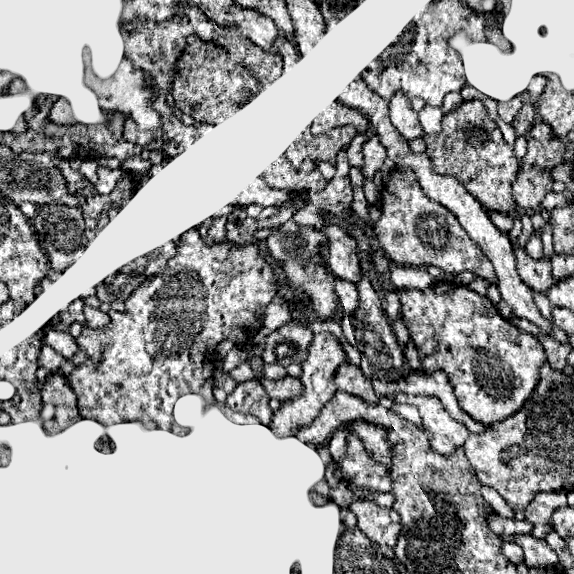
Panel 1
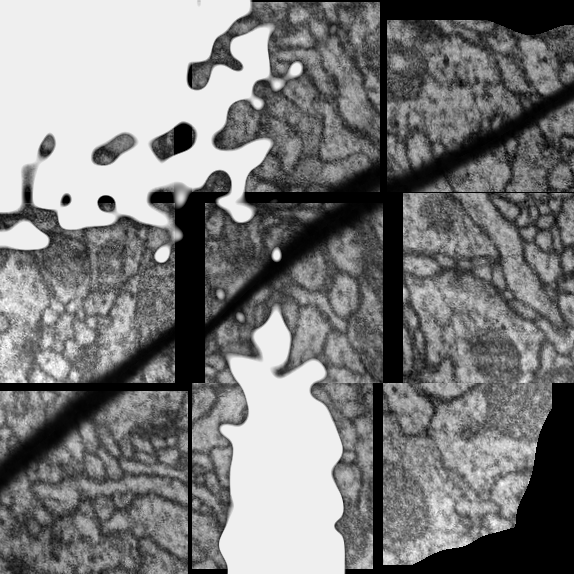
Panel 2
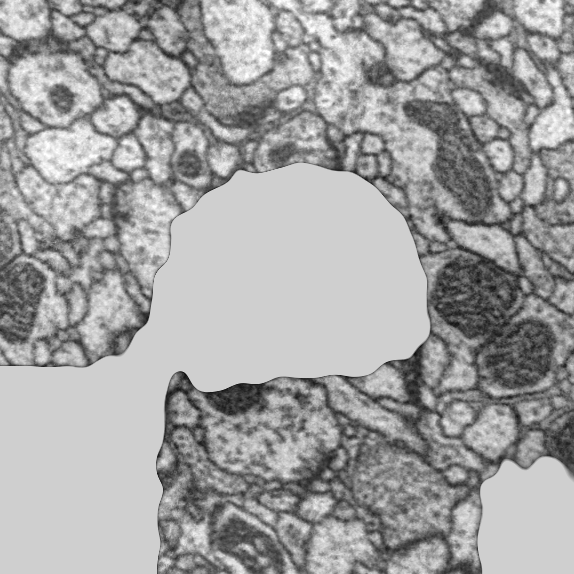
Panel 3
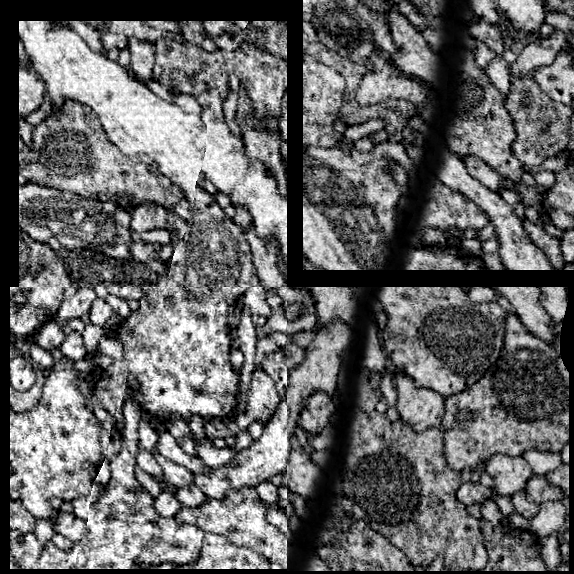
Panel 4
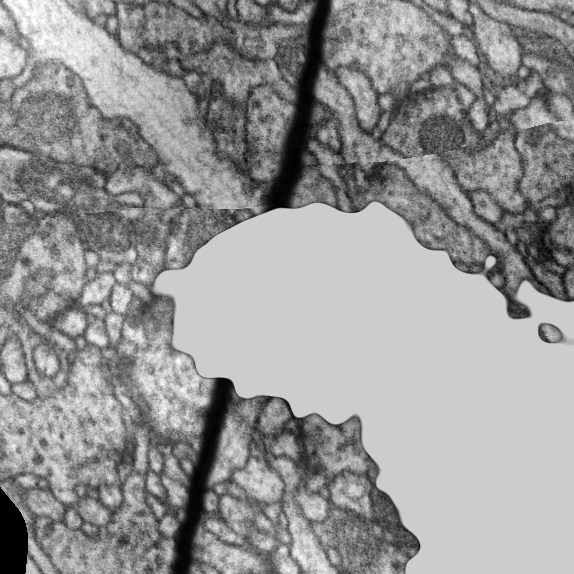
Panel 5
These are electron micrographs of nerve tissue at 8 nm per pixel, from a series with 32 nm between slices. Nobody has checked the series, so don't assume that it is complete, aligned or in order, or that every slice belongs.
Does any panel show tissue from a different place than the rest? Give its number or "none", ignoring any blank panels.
3

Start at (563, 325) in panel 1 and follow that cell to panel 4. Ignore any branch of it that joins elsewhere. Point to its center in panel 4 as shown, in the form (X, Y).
(555, 292)

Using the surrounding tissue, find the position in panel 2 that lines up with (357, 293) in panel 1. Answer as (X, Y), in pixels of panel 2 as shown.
(355, 287)

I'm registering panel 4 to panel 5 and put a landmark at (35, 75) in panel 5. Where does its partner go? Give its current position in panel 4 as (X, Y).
(53, 111)

